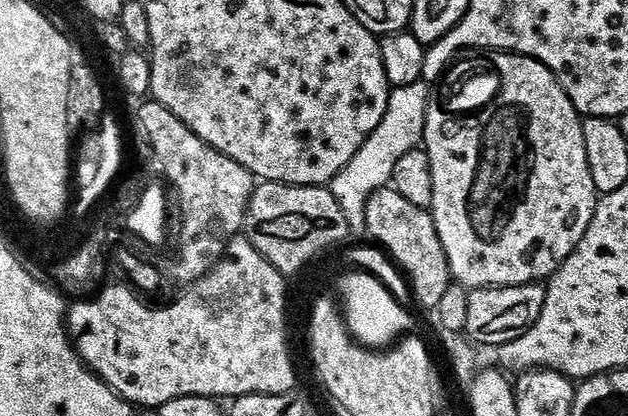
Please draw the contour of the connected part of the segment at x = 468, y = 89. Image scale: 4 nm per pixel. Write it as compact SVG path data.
M511 52L477 54L474 60L461 58L446 71L429 97L425 115L425 139L423 147L431 158L431 182L433 183L432 214L435 230L439 230L439 242L447 254L449 275L465 289L506 288L519 284L536 284L554 276L561 263L569 257L587 232L591 218L597 209L599 193L591 178L591 166L587 166L587 148L583 142L583 117L567 98L563 86L545 66L529 56L518 56Z

